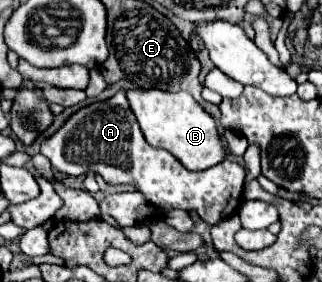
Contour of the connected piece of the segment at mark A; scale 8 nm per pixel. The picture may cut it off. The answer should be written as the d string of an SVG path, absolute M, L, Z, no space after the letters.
M122 91L106 101L96 101L72 113L52 137L42 141L40 153L52 161L54 169L66 175L86 175L94 171L102 175L106 183L132 185L144 193L148 203L160 207L162 211L196 211L212 225L226 215L232 215L242 199L246 171L240 163L226 159L204 171L188 171L168 151L146 143Z

